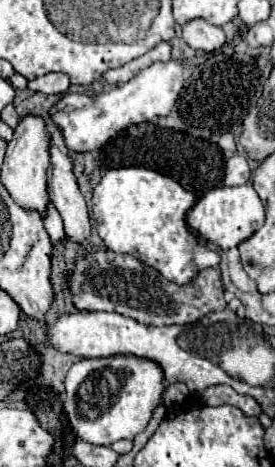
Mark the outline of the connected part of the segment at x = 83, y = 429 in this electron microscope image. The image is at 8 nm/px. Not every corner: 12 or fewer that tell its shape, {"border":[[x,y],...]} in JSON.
{"border":[[139,356],[83,358],[65,378],[75,434],[143,432],[165,376]]}

